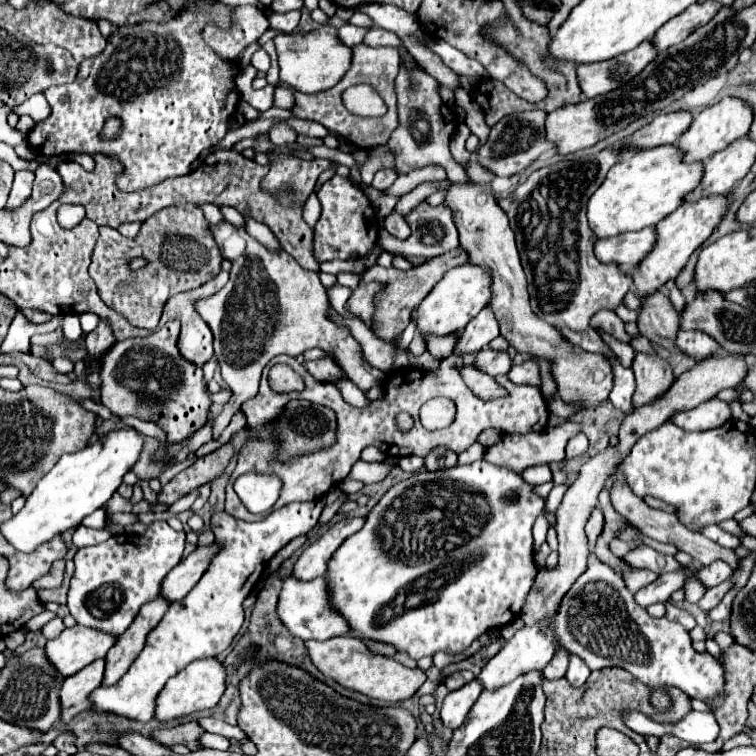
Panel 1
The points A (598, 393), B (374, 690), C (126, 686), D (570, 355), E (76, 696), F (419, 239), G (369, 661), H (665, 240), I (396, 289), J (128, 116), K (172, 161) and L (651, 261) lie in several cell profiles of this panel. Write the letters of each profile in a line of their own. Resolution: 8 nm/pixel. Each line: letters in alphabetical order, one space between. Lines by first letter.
A D
B G
C
E
F
H L
I
J K

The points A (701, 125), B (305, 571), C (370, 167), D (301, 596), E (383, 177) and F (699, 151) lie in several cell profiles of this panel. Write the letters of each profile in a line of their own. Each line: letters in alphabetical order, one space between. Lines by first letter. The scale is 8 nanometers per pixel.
A F
B
C
D
E

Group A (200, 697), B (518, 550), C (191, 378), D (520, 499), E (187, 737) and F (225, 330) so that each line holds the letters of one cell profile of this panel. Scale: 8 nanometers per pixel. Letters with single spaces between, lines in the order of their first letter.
A
B D
C
E
F

